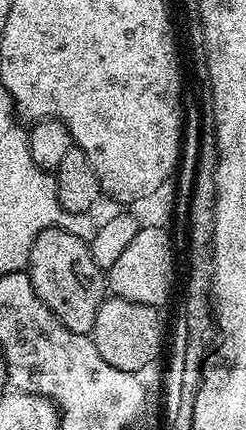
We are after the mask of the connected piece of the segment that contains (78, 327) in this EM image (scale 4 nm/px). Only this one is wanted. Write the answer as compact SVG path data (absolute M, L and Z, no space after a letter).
M50 226L36 236L30 253L28 273L36 296L58 317L60 324L77 334L93 335L96 312L108 294L108 278L92 260L90 243L85 238Z

